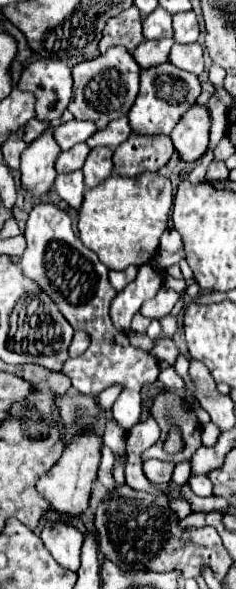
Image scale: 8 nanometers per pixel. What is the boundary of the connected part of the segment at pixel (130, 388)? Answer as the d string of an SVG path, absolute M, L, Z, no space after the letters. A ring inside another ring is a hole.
M35 204L29 212L23 236L27 240L27 250L21 256L25 276L39 282L39 286L53 298L61 314L75 330L85 330L91 334L93 344L87 348L87 352L67 359L61 372L71 380L73 388L83 394L99 394L113 384L123 386L123 392L115 402L113 416L121 428L131 430L139 422L141 414L141 388L157 380L159 360L149 352L131 348L127 334L115 330L109 316L109 306L117 292L107 278L109 268L103 266L97 254L85 248L83 242L73 234L69 214L57 204Z

